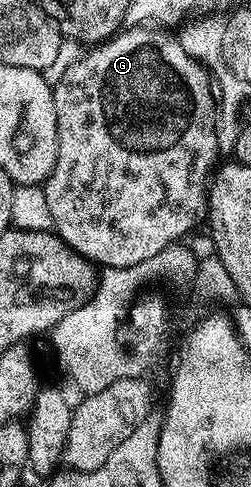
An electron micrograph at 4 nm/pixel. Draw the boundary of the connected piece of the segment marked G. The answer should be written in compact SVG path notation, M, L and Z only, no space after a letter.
M130 26L119 31L101 44L83 51L69 64L66 73L53 85L54 105L56 106L56 130L58 131L58 149L56 162L49 178L44 182L48 211L52 213L53 231L74 252L80 253L85 260L95 266L108 268L127 268L144 262L147 258L160 254L169 244L179 243L198 223L203 223L208 212L208 185L215 171L214 159L218 156L218 121L220 108L216 103L216 88L210 85L210 76L199 57L171 34L158 26Z

